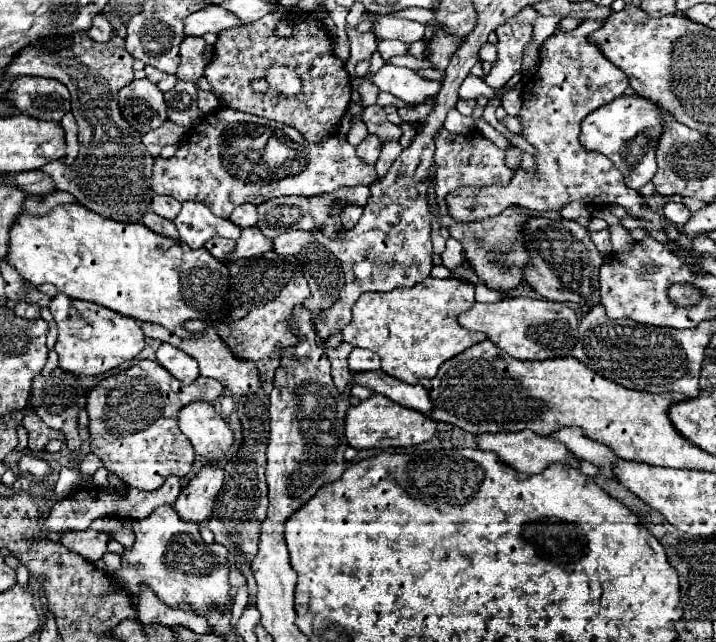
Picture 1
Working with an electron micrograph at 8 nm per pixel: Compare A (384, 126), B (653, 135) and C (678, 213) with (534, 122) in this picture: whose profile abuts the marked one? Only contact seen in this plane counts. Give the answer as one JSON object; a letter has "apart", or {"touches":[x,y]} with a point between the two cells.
{"A":"apart","B":{"touches":[602,152]},"C":{"touches":[663,216]}}

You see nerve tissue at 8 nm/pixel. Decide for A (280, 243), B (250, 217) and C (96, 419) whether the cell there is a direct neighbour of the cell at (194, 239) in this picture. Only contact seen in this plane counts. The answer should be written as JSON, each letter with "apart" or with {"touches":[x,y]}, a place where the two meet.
{"A":"apart","B":{"touches":[234,223]},"C":"apart"}

